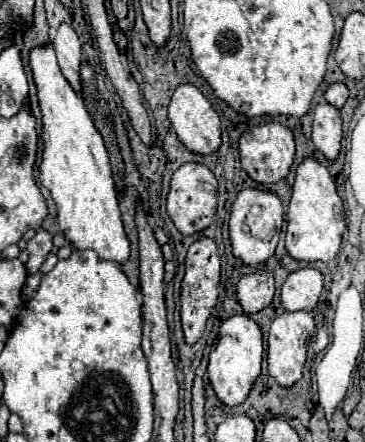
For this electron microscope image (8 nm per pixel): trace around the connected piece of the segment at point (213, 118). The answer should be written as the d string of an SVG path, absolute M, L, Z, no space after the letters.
M182 84L176 88L176 92L172 94L170 106L168 106L168 118L172 122L172 128L178 136L178 140L194 154L214 154L222 140L220 140L220 118L214 112L214 108L210 106L210 102L206 100L206 96L192 84Z

